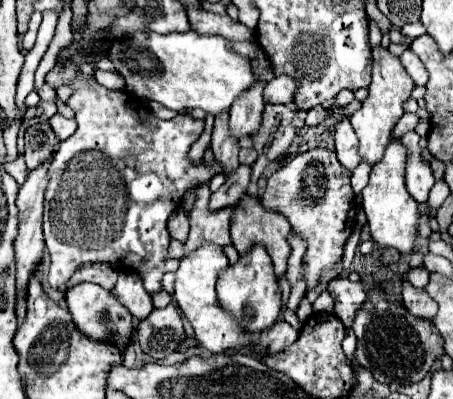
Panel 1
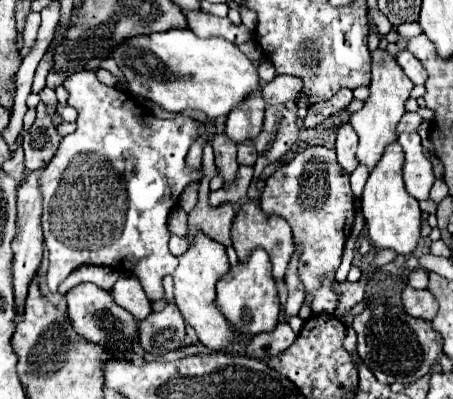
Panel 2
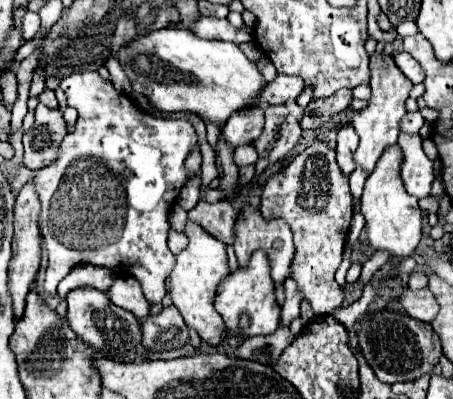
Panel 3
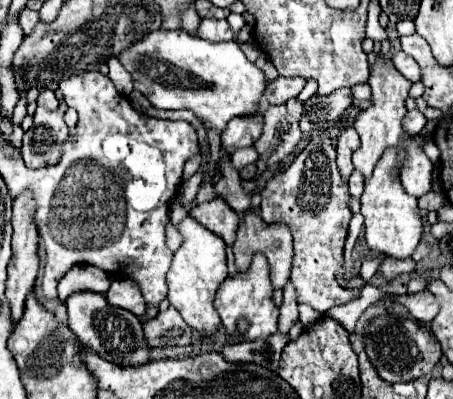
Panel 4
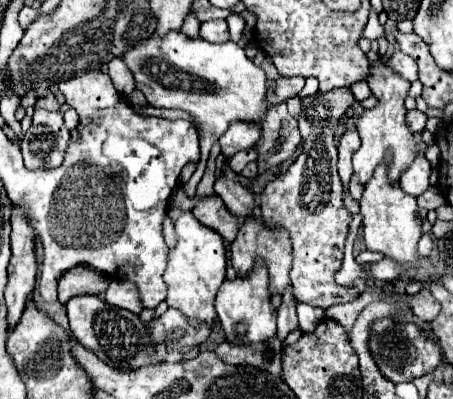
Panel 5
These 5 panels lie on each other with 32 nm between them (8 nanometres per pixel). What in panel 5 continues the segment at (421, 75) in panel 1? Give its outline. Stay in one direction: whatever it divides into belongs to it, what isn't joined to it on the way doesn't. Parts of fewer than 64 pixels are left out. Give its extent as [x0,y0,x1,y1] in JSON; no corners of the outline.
[390,52,418,80]

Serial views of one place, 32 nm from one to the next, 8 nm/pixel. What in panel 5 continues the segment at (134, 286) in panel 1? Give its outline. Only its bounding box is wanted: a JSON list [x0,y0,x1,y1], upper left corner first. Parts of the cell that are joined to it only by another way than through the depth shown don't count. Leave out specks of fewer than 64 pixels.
[104,280,144,314]

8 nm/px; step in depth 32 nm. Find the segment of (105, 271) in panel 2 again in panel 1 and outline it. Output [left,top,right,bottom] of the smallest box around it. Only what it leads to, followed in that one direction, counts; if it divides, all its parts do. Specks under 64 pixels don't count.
[62,264,118,290]

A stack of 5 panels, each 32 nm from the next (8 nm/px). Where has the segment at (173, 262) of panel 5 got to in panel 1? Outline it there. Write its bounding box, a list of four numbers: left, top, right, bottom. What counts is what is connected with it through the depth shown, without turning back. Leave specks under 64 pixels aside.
[174,242,252,354]

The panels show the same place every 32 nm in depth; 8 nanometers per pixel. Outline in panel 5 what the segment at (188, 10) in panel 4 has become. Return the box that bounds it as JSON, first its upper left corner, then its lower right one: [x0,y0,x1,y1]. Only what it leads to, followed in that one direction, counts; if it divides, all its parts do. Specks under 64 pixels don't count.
[181,11,200,38]

